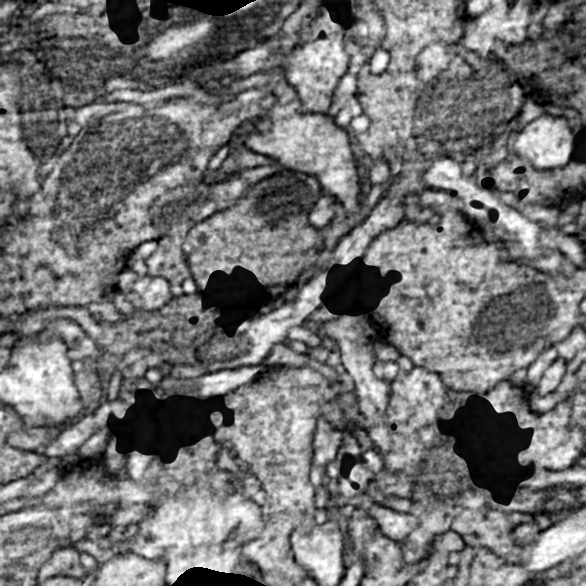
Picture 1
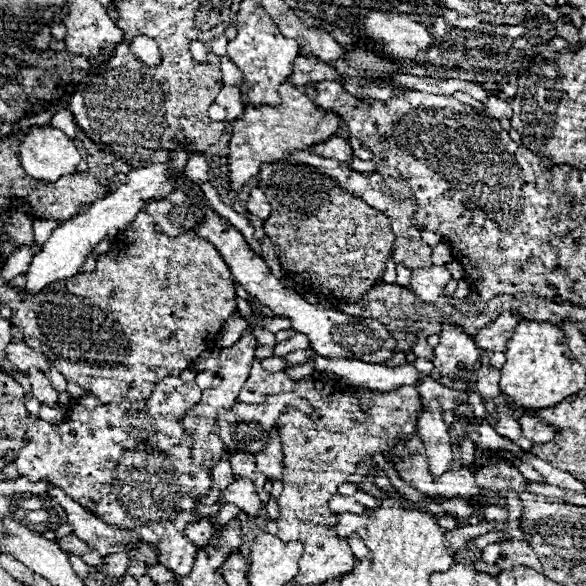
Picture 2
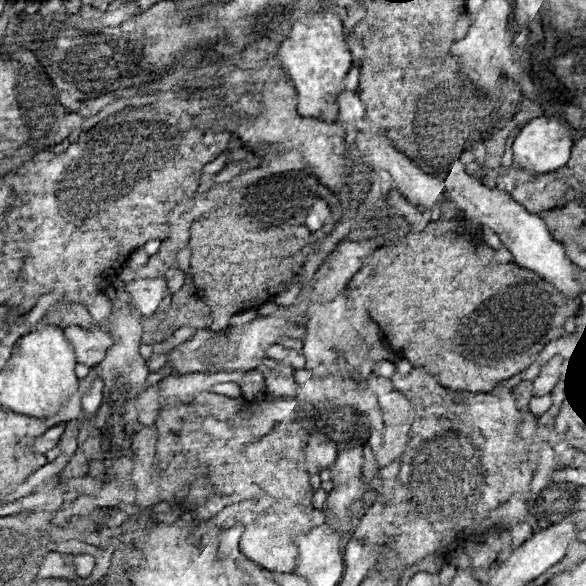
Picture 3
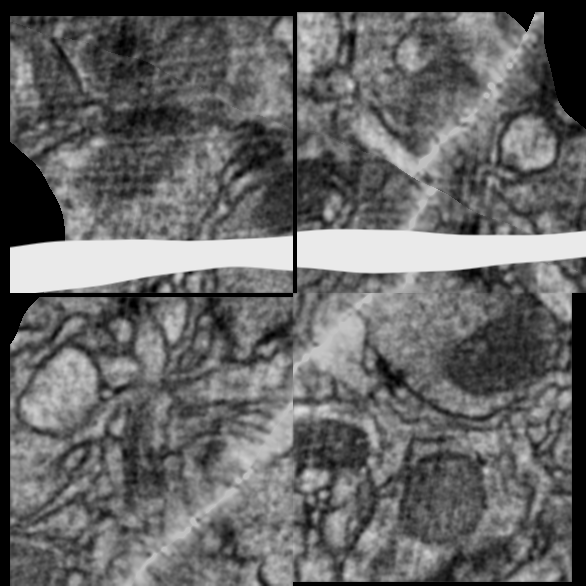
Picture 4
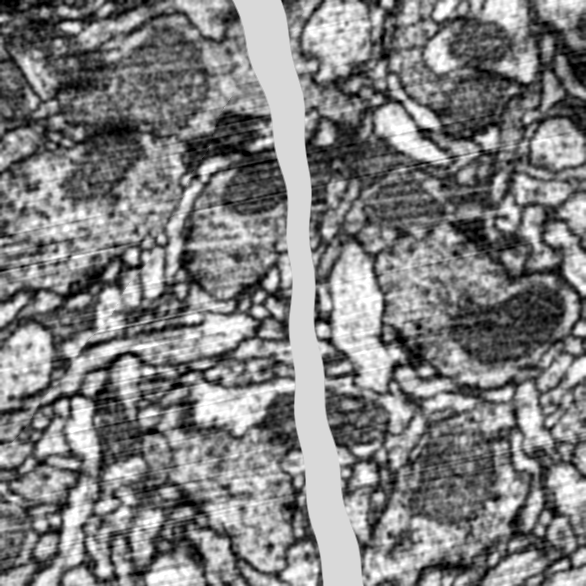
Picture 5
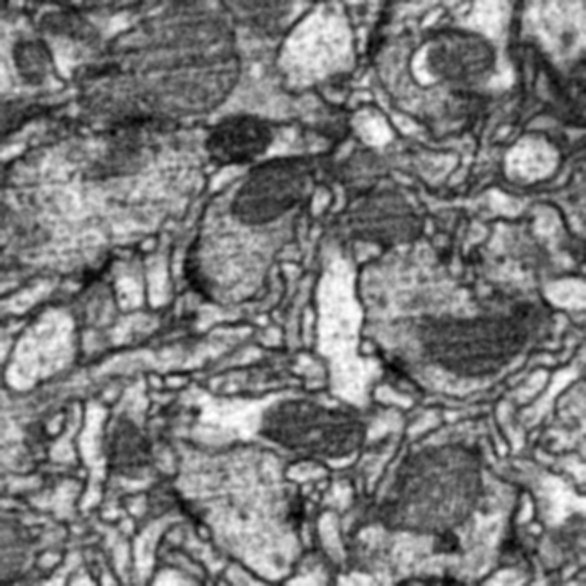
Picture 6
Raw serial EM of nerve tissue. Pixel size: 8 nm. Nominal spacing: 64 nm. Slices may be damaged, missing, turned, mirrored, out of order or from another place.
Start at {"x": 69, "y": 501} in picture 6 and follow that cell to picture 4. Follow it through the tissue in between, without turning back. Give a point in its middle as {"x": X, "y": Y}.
{"x": 70, "y": 522}

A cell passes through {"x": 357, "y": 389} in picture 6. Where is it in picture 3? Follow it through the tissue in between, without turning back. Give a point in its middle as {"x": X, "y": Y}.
{"x": 330, "y": 329}

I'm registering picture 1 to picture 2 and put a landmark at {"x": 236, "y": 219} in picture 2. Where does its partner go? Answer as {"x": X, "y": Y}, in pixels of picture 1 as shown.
{"x": 342, "y": 229}

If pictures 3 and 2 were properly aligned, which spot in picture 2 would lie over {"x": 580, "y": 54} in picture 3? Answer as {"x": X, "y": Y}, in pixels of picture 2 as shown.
{"x": 12, "y": 65}

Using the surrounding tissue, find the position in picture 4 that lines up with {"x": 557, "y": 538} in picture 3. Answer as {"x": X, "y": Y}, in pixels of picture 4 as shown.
{"x": 554, "y": 561}

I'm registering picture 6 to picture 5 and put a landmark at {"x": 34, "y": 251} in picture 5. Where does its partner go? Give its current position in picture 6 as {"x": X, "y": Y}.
{"x": 44, "y": 240}

